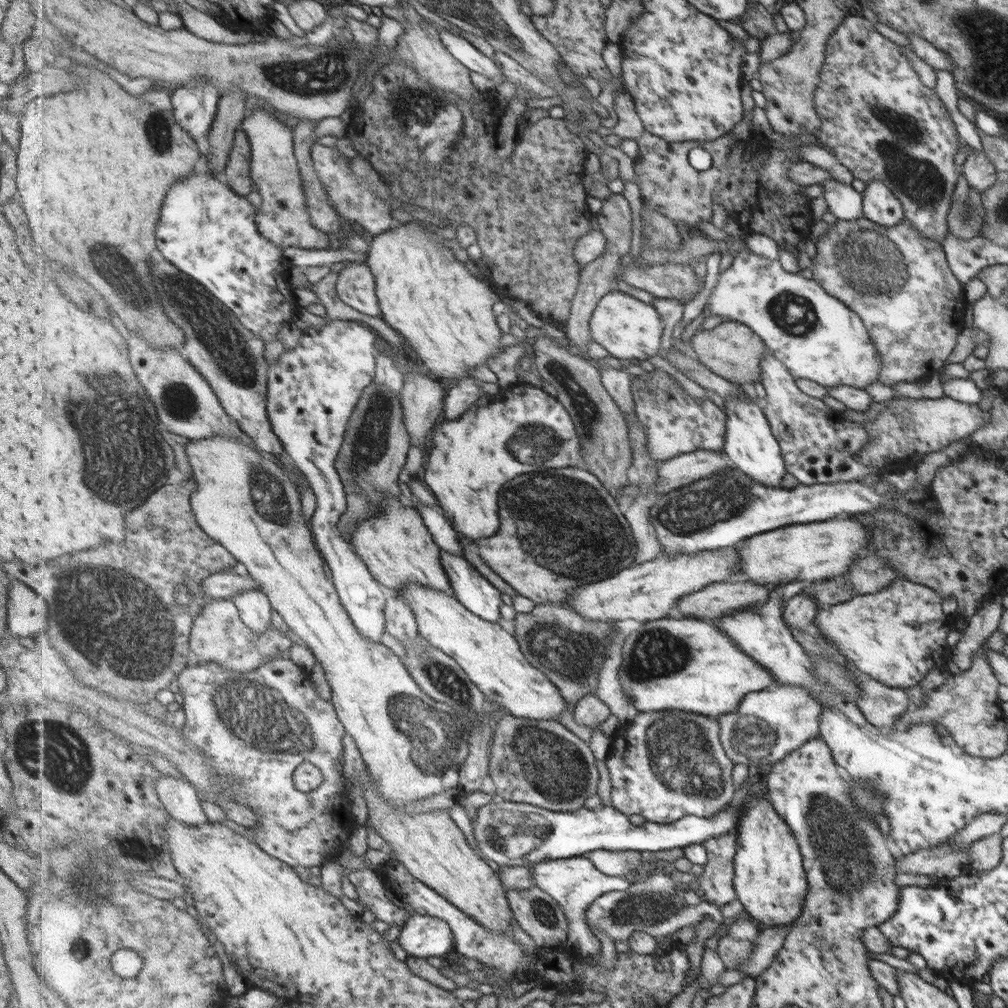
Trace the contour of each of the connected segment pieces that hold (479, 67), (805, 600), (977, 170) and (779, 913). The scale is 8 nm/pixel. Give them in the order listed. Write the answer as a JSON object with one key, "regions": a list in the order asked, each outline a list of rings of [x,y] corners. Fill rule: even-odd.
{"regions":[[[[441,31],[440,37],[444,45],[472,72],[481,74],[489,80],[496,82],[501,74],[499,66],[493,62],[489,56],[485,56],[479,48],[475,48],[471,42],[465,38],[451,34],[451,31]]],[[[799,592],[786,602],[782,610],[782,622],[791,629],[810,630],[817,616],[817,609],[817,603],[813,601],[813,597],[809,597],[805,592]]],[[[984,152],[969,154],[963,161],[961,172],[969,186],[980,193],[997,181],[993,162]]],[[[742,791],[739,800],[742,809],[736,824],[736,850],[732,858],[736,899],[743,905],[745,915],[756,920],[761,930],[777,925],[790,926],[803,910],[807,890],[799,845],[773,804],[752,795],[750,791]]]]}

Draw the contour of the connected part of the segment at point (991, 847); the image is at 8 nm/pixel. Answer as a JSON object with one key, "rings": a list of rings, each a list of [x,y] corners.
{"rings":[[[999,833],[988,834],[969,845],[966,860],[973,870],[991,870],[1001,856],[1002,837]]]}

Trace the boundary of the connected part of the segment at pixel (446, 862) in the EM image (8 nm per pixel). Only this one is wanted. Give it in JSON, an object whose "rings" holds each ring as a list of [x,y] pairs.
{"rings":[[[367,768],[357,781],[350,784],[352,788],[364,790],[370,810],[368,824],[386,841],[388,850],[397,855],[413,876],[436,889],[490,931],[511,935],[509,920],[515,919],[515,916],[510,908],[507,890],[534,887],[528,866],[500,866],[498,872],[493,870],[467,844],[463,830],[451,818],[450,809],[432,809],[422,814],[401,812],[400,804],[384,797]]]}

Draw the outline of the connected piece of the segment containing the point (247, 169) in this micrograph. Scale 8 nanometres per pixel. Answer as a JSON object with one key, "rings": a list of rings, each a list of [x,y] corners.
{"rings":[[[239,128],[225,173],[230,187],[244,197],[256,190],[256,182],[253,180],[251,172],[251,154],[250,138],[243,128]]]}

